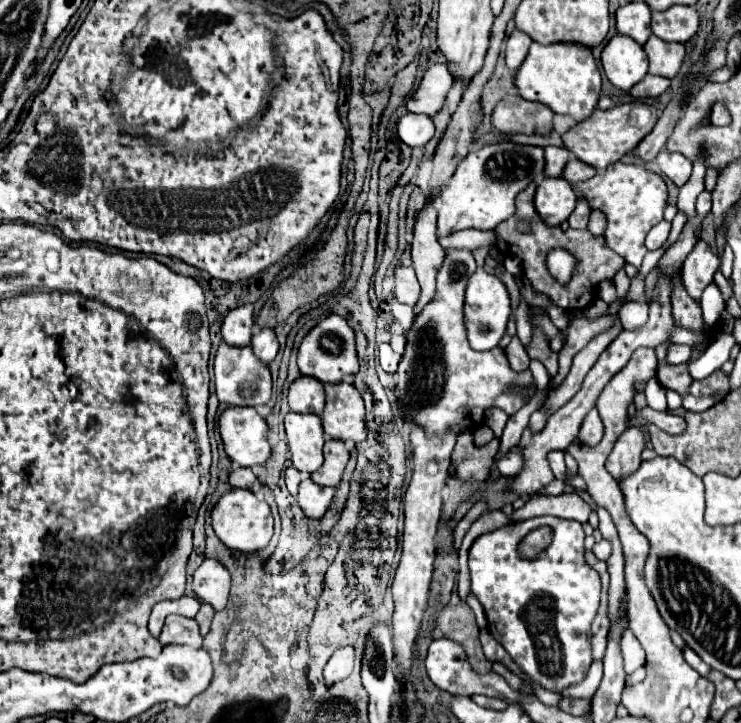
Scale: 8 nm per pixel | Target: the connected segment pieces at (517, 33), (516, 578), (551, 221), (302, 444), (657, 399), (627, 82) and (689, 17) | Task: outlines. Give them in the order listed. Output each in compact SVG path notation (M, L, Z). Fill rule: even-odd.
M513 30L511 36L507 38L507 66L509 70L515 74L519 70L519 66L523 64L527 52L529 52L529 46L531 46L531 38L521 32L521 30Z
M539 516L485 532L469 550L471 592L485 608L489 632L529 678L523 680L521 694L535 694L531 682L551 692L563 692L583 682L589 672L593 662L591 624L599 608L601 580L599 572L585 562L583 540L579 522ZM543 524L553 528L553 542L537 558L521 558L517 544L527 532Z
M547 176L537 186L535 208L537 208L539 216L543 218L543 222L549 226L563 224L569 218L569 214L573 212L575 204L577 204L577 194L575 194L573 186L567 180L563 180L561 176L557 176L557 178Z
M295 414L285 416L287 444L291 450L293 466L299 472L313 474L323 464L323 426L317 414Z
M649 378L645 382L645 396L647 396L647 404L655 410L667 410L665 404L665 388L657 382L657 378Z
M623 34L613 36L601 54L603 70L613 86L619 90L631 90L647 74L647 54L643 46Z
M671 6L665 12L653 12L651 30L665 42L687 42L699 28L699 14L693 6Z

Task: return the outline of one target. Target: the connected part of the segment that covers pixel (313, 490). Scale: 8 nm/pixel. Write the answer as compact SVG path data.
M305 478L299 484L297 502L309 520L321 520L333 500L333 494L333 488L319 488L311 478Z

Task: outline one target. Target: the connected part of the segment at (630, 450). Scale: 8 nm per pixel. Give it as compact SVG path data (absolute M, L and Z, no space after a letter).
M639 426L627 428L615 442L613 452L607 458L607 472L619 482L623 476L635 472L641 464L641 452L645 448L645 438Z

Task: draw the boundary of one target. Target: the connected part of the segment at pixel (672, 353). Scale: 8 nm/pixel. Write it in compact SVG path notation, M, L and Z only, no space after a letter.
M673 344L669 350L667 350L667 360L671 364L685 364L691 356L691 348L687 346L681 346L681 344Z

